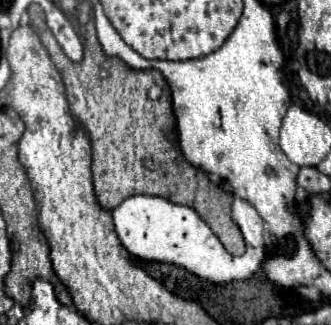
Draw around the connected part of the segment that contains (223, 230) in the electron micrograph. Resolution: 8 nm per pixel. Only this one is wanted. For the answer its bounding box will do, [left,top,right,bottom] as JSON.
[58,29,246,255]

